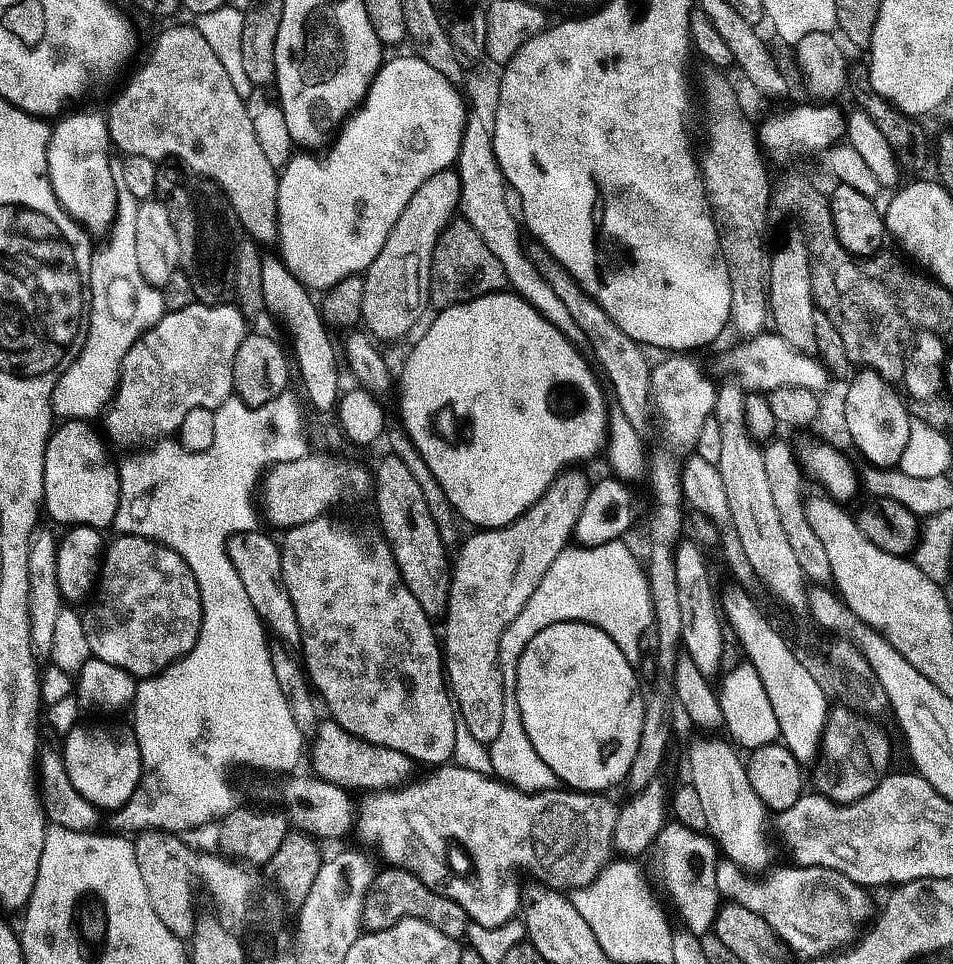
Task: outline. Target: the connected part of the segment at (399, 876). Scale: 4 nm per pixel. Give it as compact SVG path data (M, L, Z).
M389 867L385 871L377 875L365 904L364 928L368 932L390 930L390 926L403 920L424 920L436 928L443 928L451 940L460 942L467 937L470 921L462 906L437 897L413 873L394 867Z

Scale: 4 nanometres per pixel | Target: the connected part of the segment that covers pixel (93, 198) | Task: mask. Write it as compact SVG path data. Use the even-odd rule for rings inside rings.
M78 112L70 118L62 119L53 127L51 140L47 146L48 180L54 190L59 204L79 221L85 221L88 214L92 214L91 222L87 223L89 236L94 240L105 239L114 225L118 210L118 190L112 174L111 161L114 145L109 134L107 117L98 112Z

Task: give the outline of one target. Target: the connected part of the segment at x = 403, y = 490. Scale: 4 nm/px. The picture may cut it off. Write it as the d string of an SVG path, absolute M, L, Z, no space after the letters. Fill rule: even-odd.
M389 455L374 468L376 512L380 515L379 531L383 533L398 567L401 564L432 564L432 572L401 572L405 586L427 610L434 610L447 597L450 583L450 552L435 527L429 527L426 499L416 479L398 457Z

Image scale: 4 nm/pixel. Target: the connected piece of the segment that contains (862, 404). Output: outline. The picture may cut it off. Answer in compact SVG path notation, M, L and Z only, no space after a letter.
M864 370L859 374L861 376L849 386L848 397L844 400L844 424L848 427L848 436L853 446L868 459L866 461L871 467L895 469L903 461L904 452L914 440L914 420L910 408L904 405L903 398L895 392L897 389L878 373Z

